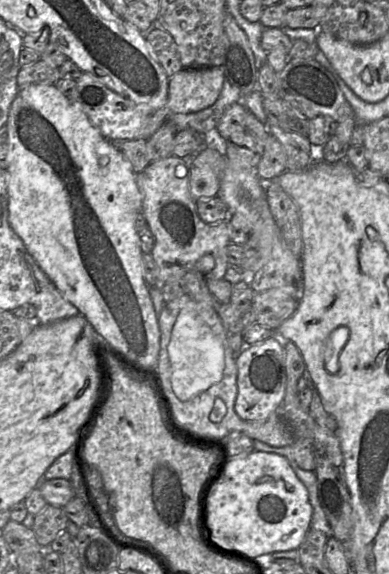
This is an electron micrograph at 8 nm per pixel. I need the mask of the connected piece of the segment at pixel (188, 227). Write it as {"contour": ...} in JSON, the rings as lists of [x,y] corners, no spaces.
{"contour":[[[170,155],[151,162],[142,172],[136,175],[137,185],[142,193],[142,214],[155,238],[151,252],[158,270],[158,284],[170,278],[182,278],[188,271],[199,271],[205,275],[206,281],[224,279],[229,266],[227,247],[231,243],[230,222],[206,223],[202,221],[196,210],[196,201],[189,190],[190,169],[183,158]]]}

